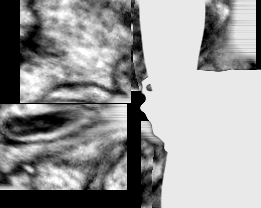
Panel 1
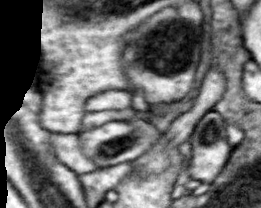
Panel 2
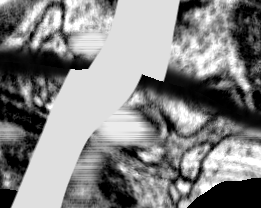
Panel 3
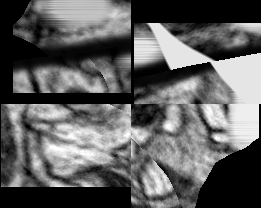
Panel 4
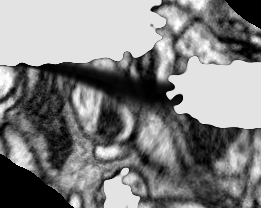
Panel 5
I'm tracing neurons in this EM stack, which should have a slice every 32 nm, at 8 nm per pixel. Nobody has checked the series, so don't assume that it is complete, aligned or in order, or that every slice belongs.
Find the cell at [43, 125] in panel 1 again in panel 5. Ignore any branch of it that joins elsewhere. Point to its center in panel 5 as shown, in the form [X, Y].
[155, 56]

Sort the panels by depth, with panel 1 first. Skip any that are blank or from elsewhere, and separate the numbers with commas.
1, 2, 3, 4, 5

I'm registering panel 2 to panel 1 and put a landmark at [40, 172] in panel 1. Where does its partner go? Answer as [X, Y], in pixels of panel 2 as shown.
[122, 196]

